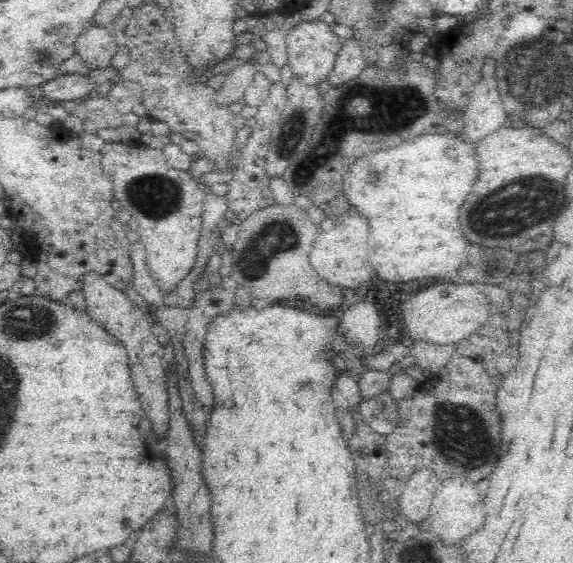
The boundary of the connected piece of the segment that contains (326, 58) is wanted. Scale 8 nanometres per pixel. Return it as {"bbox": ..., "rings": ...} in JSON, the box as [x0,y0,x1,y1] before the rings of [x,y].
{"bbox":[287,20,343,86],"rings":[[[302,20],[288,31],[287,37],[288,62],[290,68],[304,84],[317,86],[321,80],[327,78],[334,68],[338,50],[342,46],[343,39],[330,29],[330,25],[315,20]]]}

